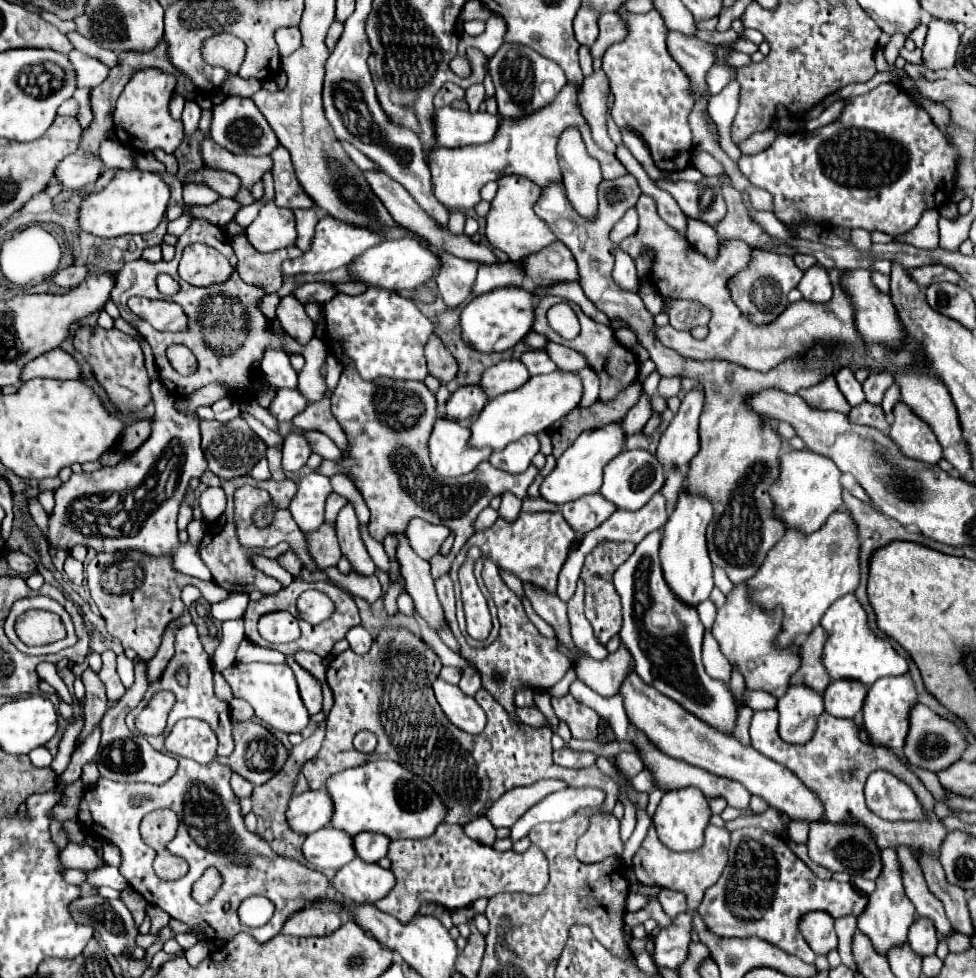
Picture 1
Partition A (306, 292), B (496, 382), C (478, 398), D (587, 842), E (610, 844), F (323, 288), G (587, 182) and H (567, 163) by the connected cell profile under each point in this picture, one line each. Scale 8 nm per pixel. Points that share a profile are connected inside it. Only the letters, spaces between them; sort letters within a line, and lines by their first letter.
A F
B
C
D E
G H

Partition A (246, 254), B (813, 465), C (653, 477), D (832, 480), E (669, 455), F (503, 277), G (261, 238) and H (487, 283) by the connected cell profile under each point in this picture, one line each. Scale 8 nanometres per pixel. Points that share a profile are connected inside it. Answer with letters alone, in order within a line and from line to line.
A
B D
C
E
F H
G

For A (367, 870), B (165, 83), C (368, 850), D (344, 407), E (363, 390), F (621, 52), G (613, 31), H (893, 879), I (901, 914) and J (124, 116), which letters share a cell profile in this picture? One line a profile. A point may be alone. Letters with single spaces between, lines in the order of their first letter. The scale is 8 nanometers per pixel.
A
B J
C
D E
F
G
H I

